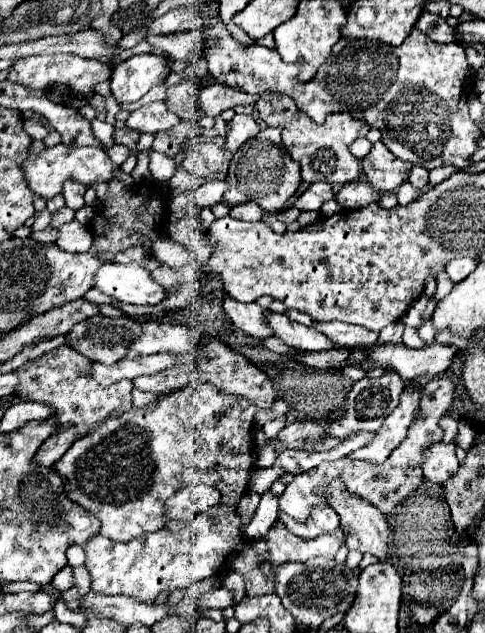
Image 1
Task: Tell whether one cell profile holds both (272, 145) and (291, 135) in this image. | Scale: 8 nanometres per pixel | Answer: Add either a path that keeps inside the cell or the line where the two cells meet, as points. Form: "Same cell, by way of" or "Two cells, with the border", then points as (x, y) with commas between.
Two cells, with the border (268, 127), (279, 127), (279, 129), (281, 129), (282, 142), (284, 143), (286, 150), (290, 153), (290, 156), (300, 165), (302, 177), (301, 182)

